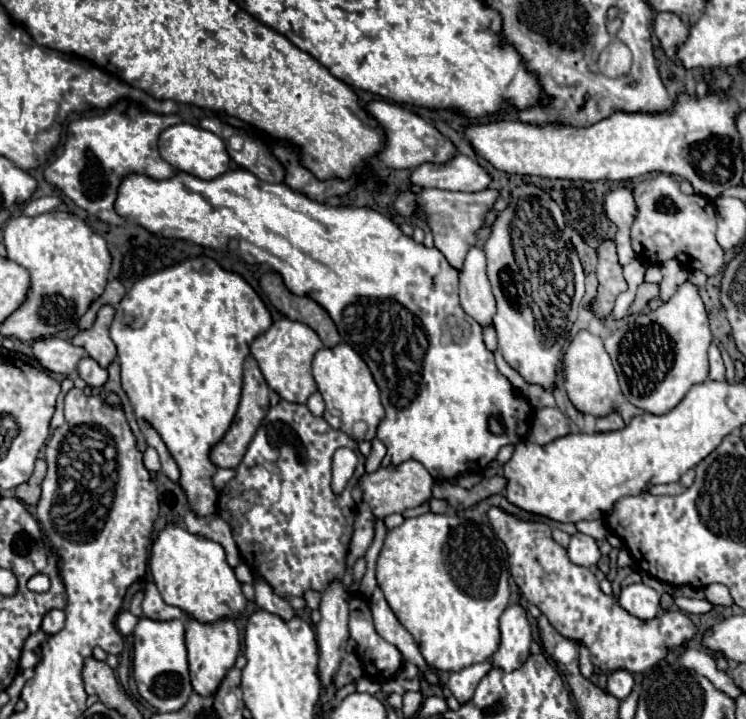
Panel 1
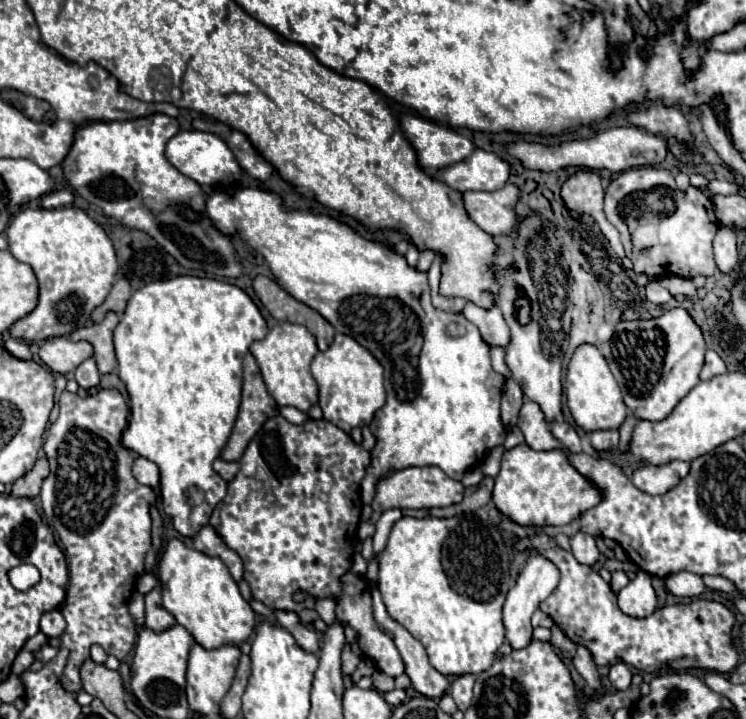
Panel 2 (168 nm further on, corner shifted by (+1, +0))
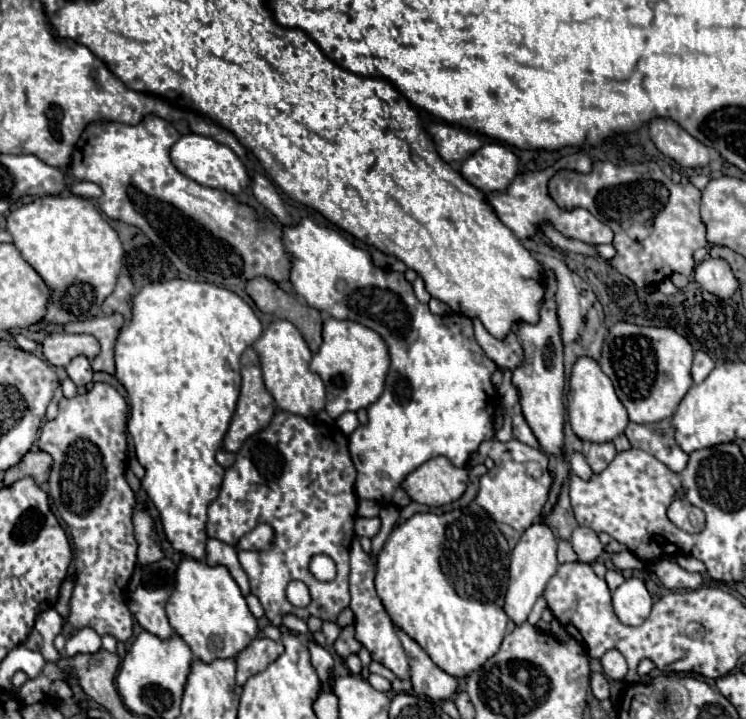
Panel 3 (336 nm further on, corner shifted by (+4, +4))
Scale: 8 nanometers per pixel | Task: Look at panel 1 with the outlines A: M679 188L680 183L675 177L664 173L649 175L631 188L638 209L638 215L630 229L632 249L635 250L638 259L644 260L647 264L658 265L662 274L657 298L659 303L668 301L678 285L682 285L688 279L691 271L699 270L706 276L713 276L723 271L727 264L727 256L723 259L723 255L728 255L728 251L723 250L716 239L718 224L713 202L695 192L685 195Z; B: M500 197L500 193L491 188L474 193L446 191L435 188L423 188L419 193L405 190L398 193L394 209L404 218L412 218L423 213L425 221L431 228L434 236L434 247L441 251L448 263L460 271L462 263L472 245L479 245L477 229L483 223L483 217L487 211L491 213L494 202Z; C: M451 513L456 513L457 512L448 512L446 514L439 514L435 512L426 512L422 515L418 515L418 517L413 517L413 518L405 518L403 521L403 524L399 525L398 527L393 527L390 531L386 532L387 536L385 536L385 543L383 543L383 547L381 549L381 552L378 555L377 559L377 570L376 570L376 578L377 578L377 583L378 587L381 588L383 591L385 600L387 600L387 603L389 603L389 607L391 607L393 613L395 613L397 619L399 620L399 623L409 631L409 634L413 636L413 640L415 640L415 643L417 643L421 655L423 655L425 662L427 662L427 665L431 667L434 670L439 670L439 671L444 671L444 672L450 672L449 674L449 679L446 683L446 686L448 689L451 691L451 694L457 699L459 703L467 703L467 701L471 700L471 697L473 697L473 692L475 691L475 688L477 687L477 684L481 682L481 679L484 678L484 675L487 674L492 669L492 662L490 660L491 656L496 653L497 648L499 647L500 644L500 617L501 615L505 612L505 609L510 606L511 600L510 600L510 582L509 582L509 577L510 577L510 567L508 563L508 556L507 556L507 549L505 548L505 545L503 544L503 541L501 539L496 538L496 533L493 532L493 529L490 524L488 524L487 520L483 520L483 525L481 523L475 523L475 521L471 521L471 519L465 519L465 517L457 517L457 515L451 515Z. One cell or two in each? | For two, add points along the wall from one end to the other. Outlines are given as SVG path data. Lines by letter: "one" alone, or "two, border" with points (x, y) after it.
A: two, border (658, 265), (663, 260), (672, 258), (678, 260), (690, 271)
B: one
C: two, border (489, 660), (477, 662), (450, 672)

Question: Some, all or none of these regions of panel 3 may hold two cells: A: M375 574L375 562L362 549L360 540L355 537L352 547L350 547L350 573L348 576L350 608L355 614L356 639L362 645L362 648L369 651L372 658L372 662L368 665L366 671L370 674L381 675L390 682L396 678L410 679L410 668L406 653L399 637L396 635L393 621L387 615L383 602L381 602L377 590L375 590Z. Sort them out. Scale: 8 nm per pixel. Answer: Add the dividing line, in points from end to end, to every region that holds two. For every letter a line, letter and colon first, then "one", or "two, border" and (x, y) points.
A: two, border (372, 661), (377, 660), (381, 662), (396, 677)

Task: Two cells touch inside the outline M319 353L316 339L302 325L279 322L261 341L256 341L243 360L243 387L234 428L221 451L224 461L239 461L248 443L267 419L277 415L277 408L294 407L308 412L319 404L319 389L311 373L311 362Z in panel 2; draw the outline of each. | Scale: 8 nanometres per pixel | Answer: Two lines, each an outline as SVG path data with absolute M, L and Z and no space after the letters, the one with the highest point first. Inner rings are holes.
M279 322L261 341L250 346L251 355L256 359L264 384L270 396L275 399L277 408L294 407L308 412L313 405L319 404L319 389L311 373L311 362L319 353L316 339L302 325Z
M248 352L243 360L243 387L241 393L240 408L235 421L234 428L229 436L226 446L221 451L221 459L224 461L239 461L243 456L248 443L253 439L256 433L263 427L267 419L277 415L277 403L270 396L264 384L261 371L257 365L256 359Z

